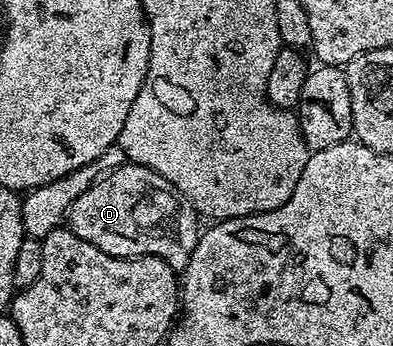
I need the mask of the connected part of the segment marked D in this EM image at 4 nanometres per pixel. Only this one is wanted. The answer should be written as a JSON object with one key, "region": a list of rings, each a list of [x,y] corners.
{"region":[[[127,164],[116,168],[111,174],[99,177],[97,182],[91,182],[88,192],[84,192],[80,196],[76,196],[76,200],[72,204],[68,215],[68,229],[76,236],[80,236],[80,240],[88,240],[88,244],[96,244],[96,248],[100,248],[100,252],[104,252],[108,256],[116,256],[117,258],[142,258],[146,254],[153,254],[155,258],[164,260],[173,270],[181,272],[186,269],[188,260],[192,256],[192,252],[198,243],[198,236],[200,233],[200,215],[188,199],[186,199],[177,188],[168,180],[164,180],[164,176],[160,176],[156,172],[152,172],[152,168],[147,166],[140,166],[137,164]]]}

